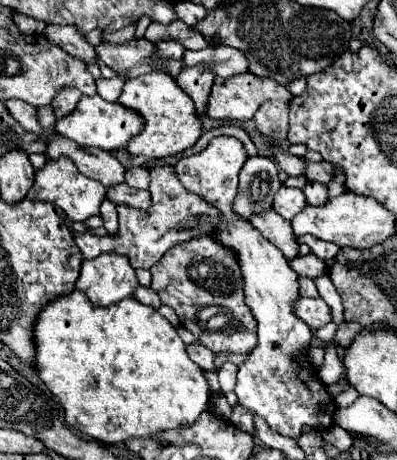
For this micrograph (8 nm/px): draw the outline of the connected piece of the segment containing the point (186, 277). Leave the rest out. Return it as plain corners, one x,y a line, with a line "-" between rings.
211,236
193,238
191,242
185,242
183,246
175,246
175,250
169,250
151,268
151,274
151,288
159,296
163,296
163,304
171,306
177,312
181,324
189,328
203,346
207,346
207,330
203,330
203,326
199,324
199,310
207,306
221,306
243,324
243,336
239,336
239,352
235,354
249,354
257,348
257,322
251,310
245,306
243,272
237,254
229,246
221,244

